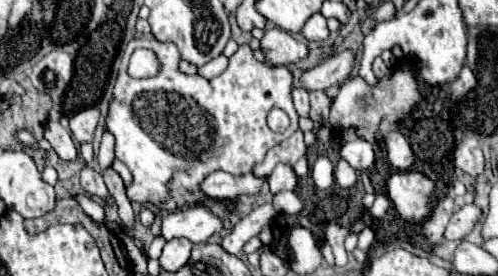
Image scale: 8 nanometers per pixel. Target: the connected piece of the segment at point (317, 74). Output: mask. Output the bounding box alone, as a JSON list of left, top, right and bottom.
[300,51,356,91]

